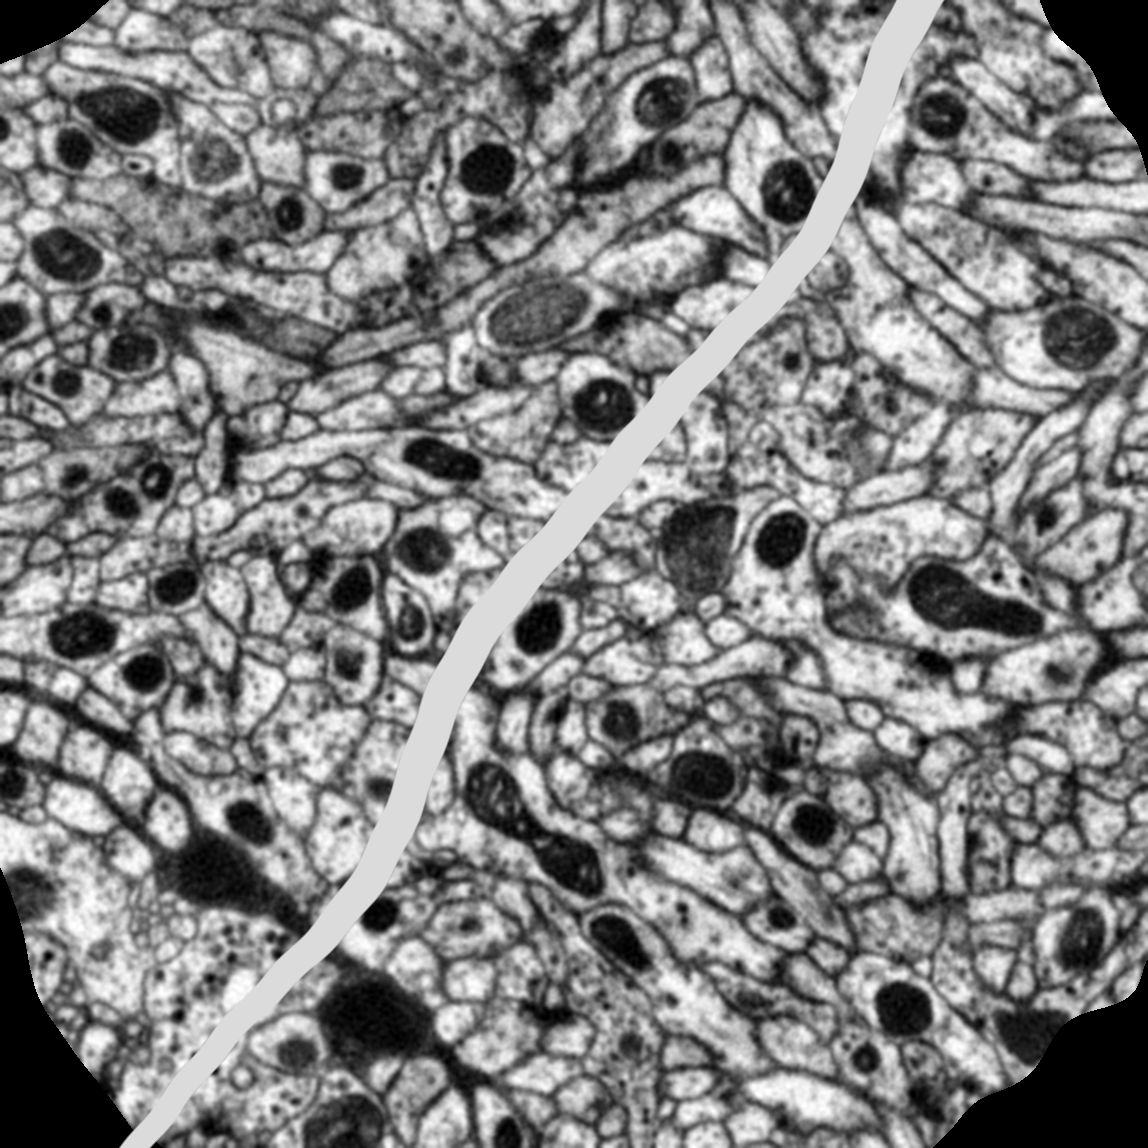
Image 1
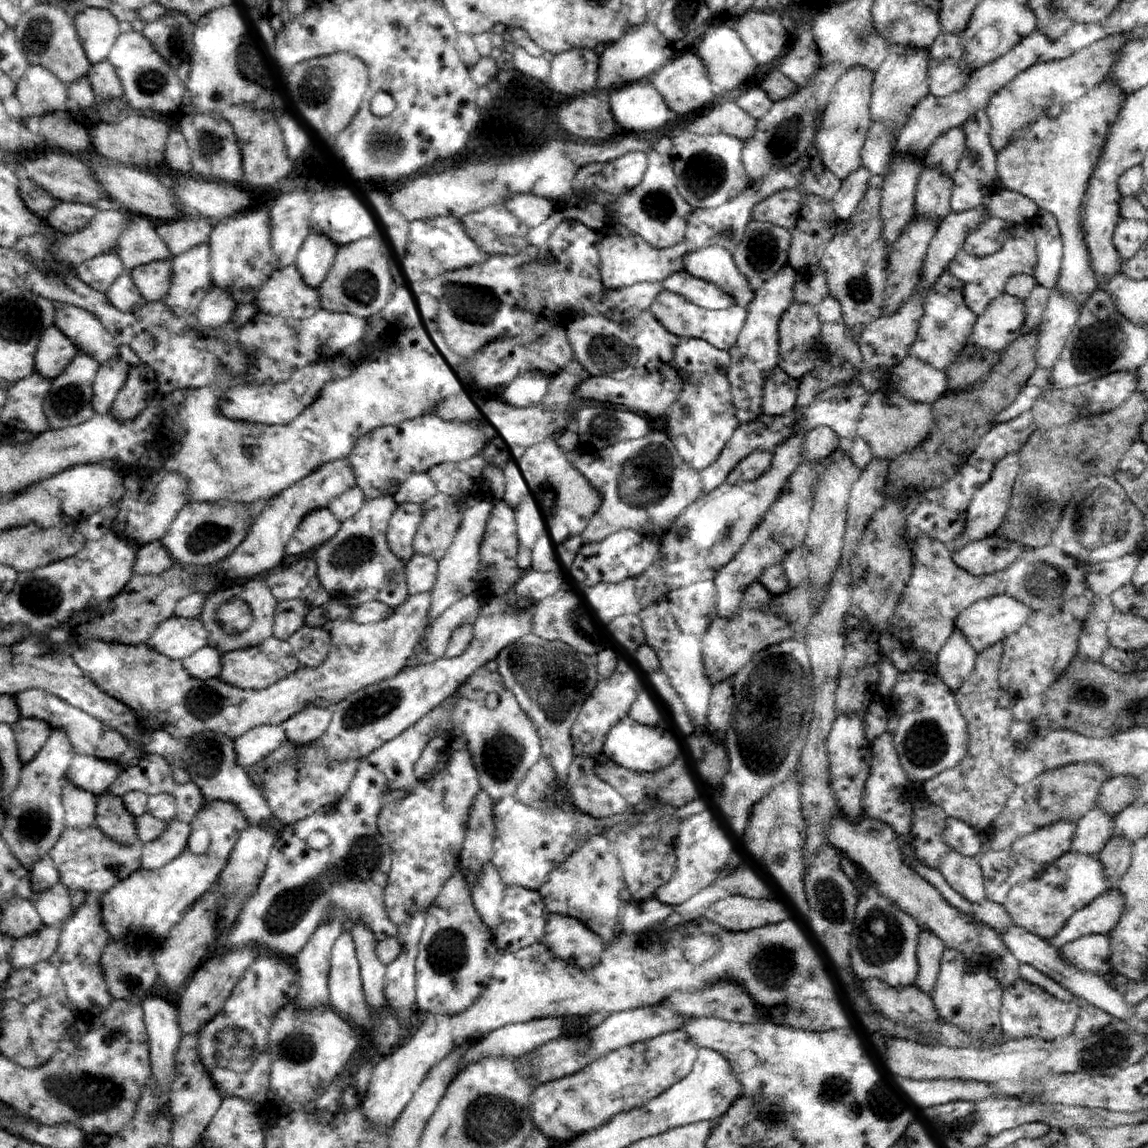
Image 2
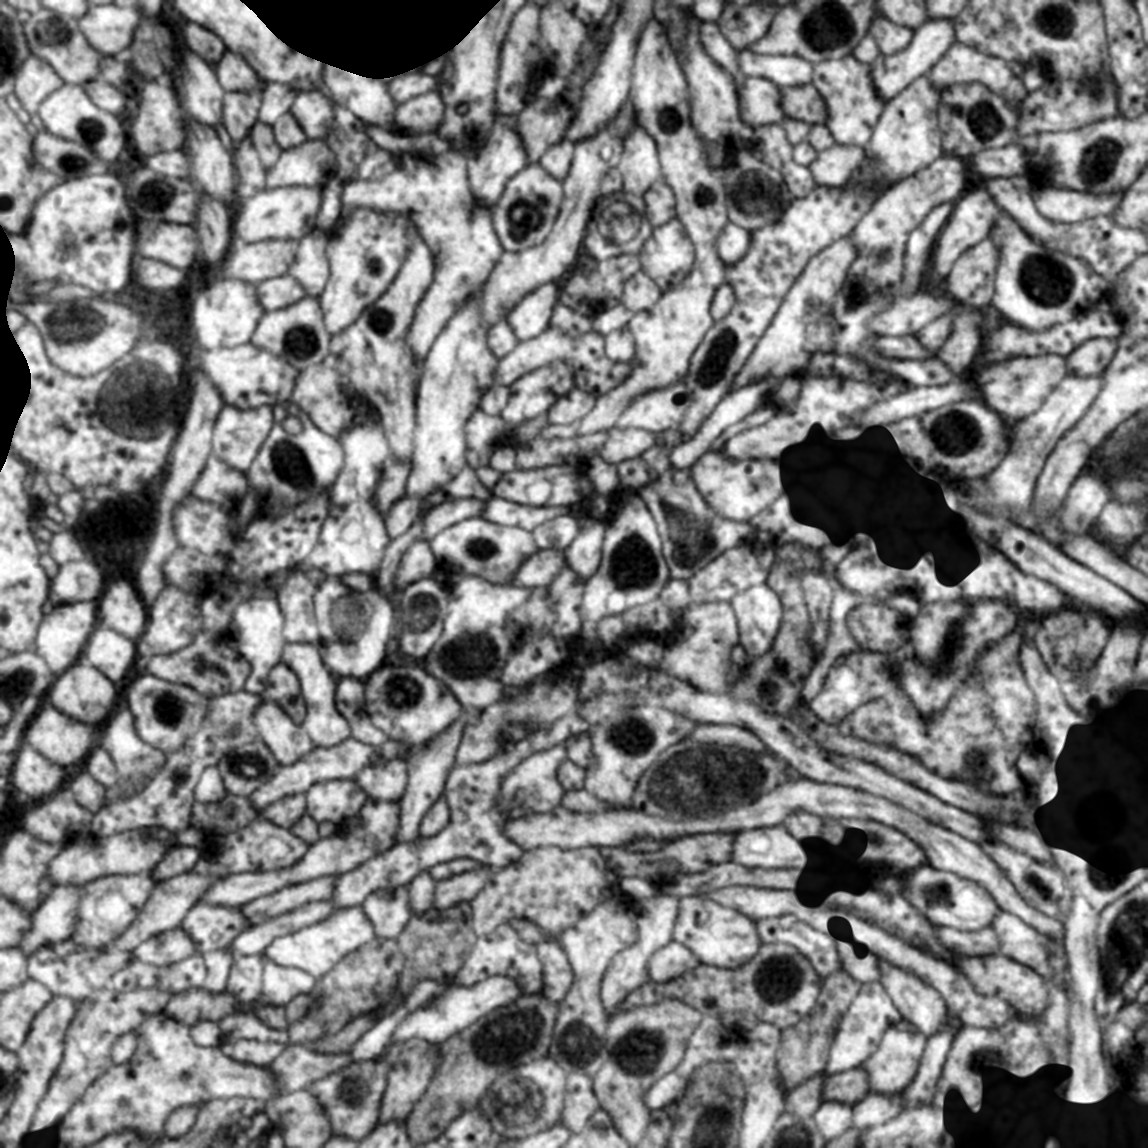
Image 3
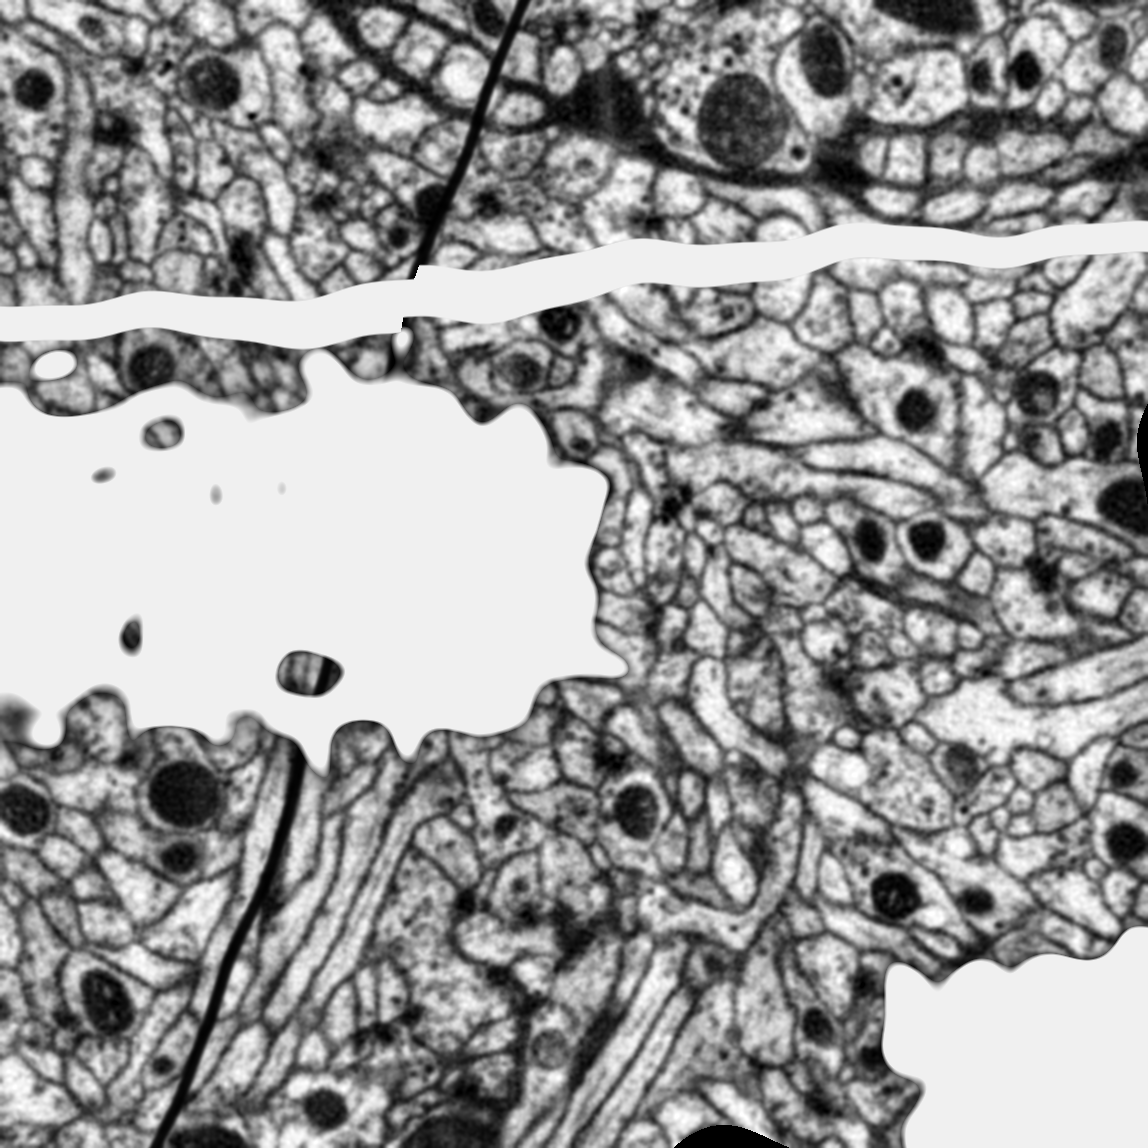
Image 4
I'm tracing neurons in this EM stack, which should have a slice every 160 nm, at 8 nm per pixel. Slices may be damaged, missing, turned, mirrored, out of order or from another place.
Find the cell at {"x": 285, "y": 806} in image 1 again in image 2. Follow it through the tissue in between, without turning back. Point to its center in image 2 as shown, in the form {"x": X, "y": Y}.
{"x": 495, "y": 233}

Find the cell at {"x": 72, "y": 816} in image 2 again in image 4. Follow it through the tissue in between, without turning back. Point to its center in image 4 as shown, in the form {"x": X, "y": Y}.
{"x": 1084, "y": 772}

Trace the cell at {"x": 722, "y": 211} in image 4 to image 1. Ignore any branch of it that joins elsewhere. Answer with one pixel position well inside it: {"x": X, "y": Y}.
{"x": 344, "y": 841}

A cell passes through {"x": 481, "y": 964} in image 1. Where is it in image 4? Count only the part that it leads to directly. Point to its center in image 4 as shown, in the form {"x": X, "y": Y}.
{"x": 865, "y": 306}

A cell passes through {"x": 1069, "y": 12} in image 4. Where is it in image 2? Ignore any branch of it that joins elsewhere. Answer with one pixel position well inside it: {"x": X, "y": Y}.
{"x": 97, "y": 29}

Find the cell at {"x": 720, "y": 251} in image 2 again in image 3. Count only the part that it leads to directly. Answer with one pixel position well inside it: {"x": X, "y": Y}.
{"x": 290, "y": 740}

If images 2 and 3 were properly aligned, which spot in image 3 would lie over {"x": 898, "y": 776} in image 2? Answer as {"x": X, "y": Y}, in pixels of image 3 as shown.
{"x": 768, "y": 912}

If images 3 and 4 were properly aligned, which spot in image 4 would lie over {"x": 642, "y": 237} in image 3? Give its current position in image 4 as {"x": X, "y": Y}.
{"x": 910, "y": 664}

